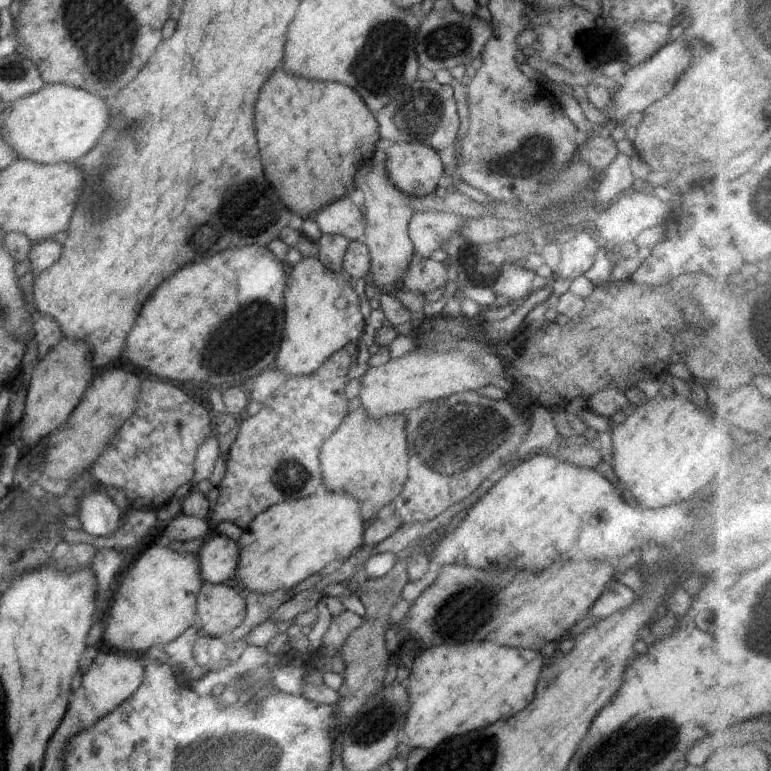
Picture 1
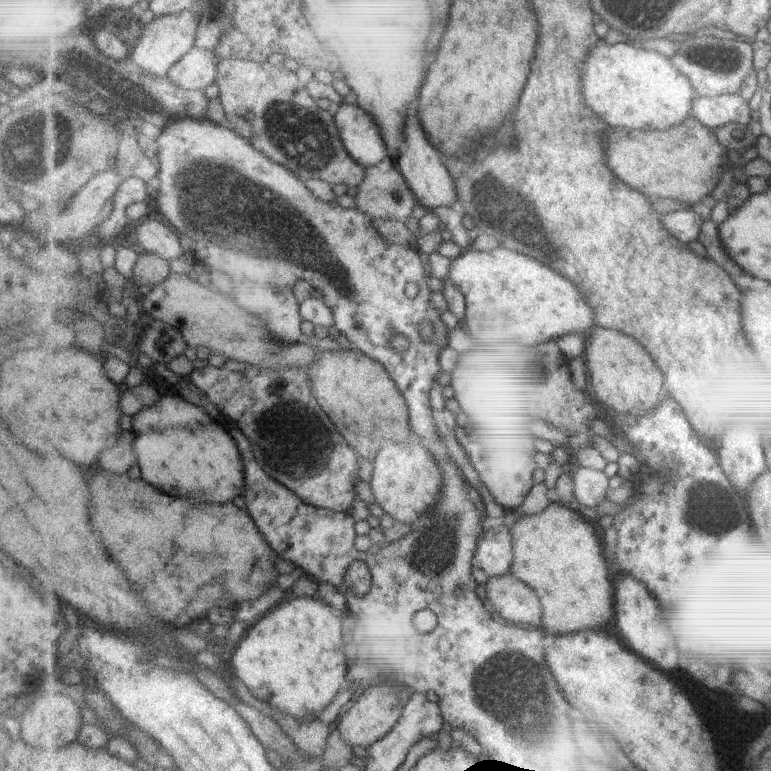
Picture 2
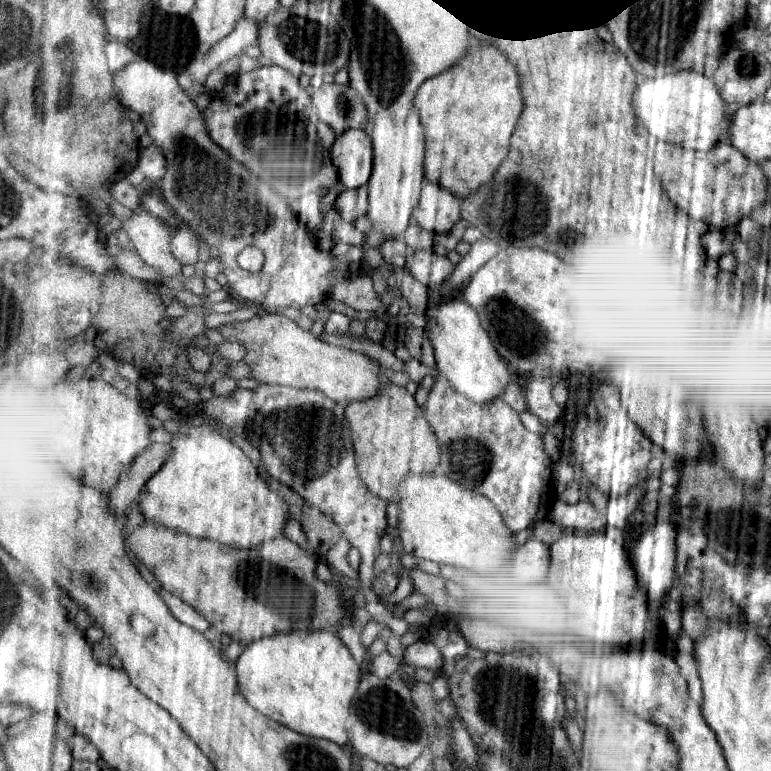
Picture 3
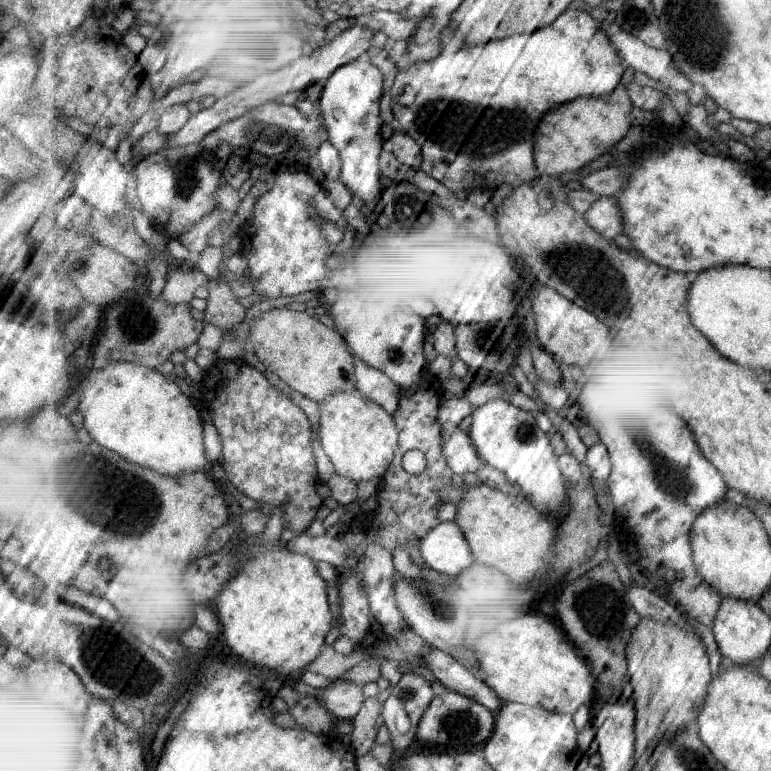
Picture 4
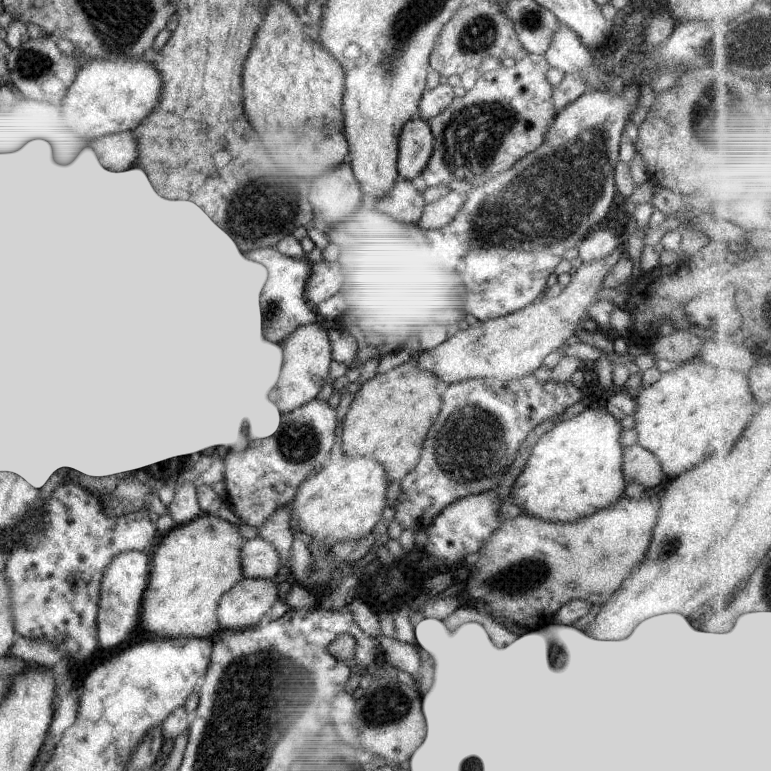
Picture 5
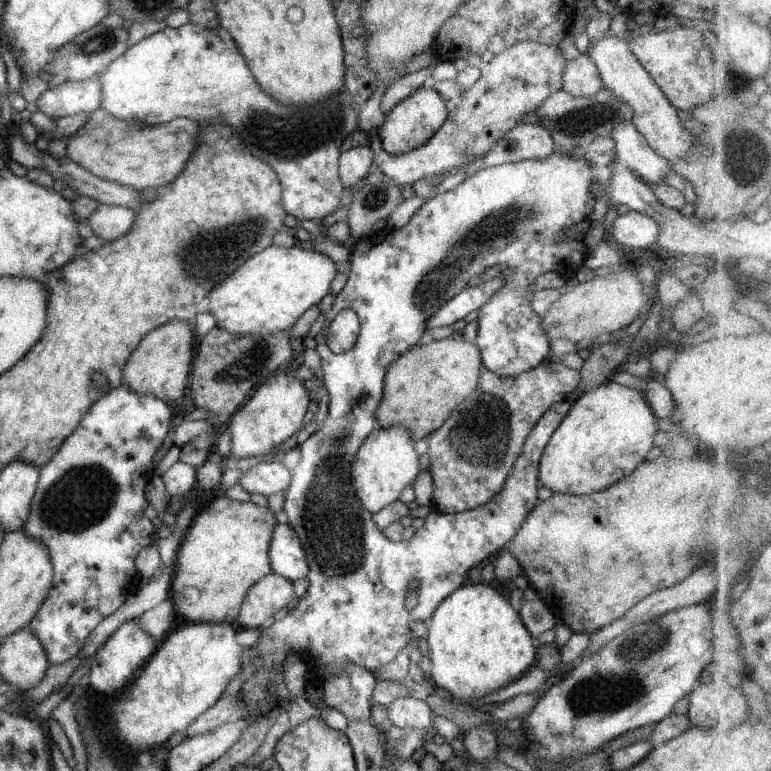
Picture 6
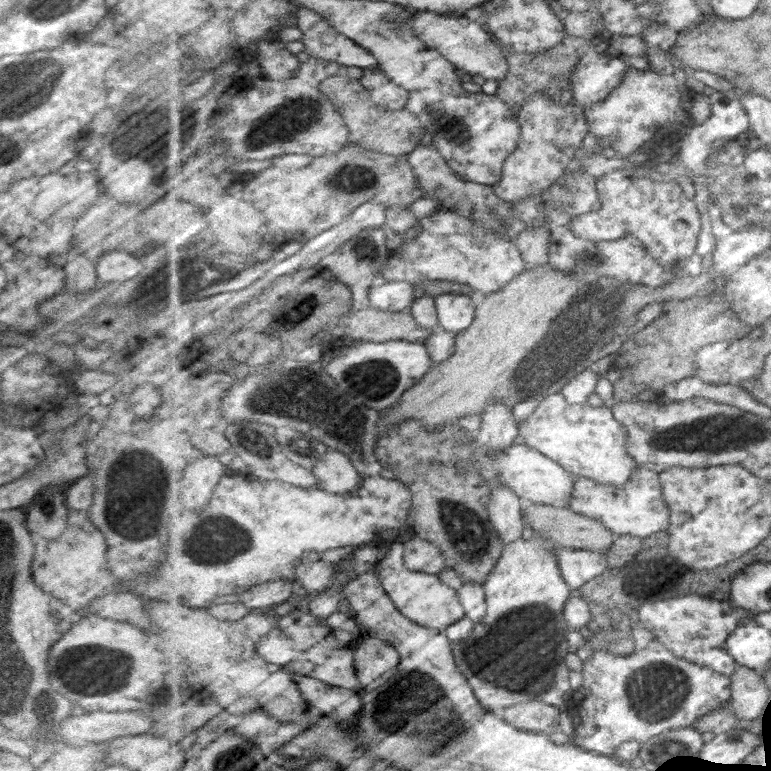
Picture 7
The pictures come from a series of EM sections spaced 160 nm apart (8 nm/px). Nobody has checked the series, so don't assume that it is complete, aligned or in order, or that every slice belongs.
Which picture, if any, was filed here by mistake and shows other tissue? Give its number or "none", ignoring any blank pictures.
7

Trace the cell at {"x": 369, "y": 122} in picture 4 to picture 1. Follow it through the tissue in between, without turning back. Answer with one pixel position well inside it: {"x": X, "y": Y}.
{"x": 414, "y": 169}

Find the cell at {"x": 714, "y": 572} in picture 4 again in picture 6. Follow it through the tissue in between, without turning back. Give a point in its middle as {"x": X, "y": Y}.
{"x": 21, "y": 573}

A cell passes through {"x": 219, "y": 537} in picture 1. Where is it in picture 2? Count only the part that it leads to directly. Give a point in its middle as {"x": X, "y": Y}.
{"x": 495, "y": 556}

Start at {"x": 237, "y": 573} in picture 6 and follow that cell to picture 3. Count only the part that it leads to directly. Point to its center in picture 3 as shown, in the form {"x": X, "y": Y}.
{"x": 606, "y": 604}

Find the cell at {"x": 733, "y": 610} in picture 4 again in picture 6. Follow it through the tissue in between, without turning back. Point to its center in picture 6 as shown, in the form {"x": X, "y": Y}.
{"x": 19, "y": 660}

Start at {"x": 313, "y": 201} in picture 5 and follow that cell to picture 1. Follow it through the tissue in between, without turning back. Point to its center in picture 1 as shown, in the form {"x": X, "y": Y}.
{"x": 341, "y": 217}

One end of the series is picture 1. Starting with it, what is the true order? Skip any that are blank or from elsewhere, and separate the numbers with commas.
1, 3, 5, 2, 6, 4

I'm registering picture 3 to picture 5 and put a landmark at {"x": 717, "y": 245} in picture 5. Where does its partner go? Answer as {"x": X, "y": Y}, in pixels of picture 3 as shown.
{"x": 53, "y": 245}

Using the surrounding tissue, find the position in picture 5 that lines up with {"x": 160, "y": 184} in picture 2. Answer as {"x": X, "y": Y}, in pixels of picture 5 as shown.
{"x": 610, "y": 184}

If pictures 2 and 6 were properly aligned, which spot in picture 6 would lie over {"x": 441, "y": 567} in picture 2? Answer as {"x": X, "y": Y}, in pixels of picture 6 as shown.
{"x": 329, "y": 567}

